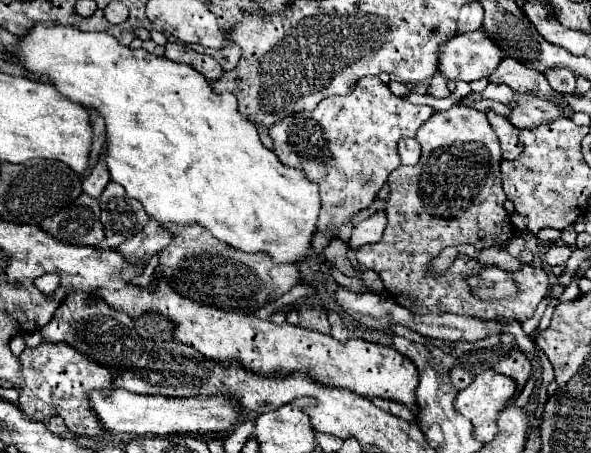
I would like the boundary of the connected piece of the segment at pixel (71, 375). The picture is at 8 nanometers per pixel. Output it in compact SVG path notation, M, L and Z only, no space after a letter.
M42 342L36 348L24 348L20 354L22 374L24 374L24 386L20 390L20 402L18 408L28 416L36 420L48 420L52 414L60 414L74 434L80 436L98 436L102 434L102 426L98 426L98 420L94 414L90 414L90 406L86 402L86 390L100 390L110 386L110 372L96 362L90 362L88 358L82 358L82 354L76 354L74 348L66 344L50 344Z

